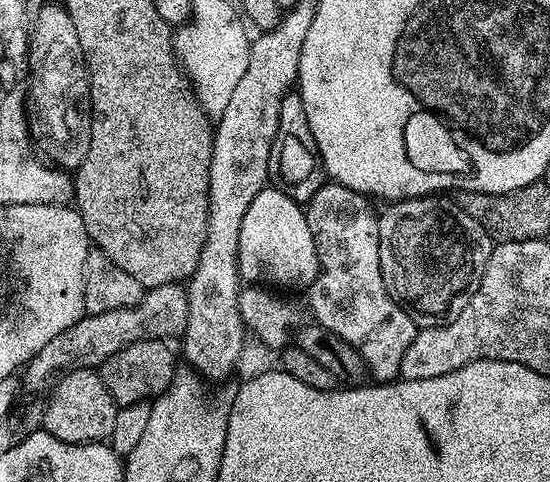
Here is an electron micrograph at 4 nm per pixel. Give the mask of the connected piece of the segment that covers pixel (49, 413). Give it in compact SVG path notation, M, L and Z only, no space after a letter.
M96 370L72 371L69 375L65 375L65 379L57 382L54 389L50 390L43 411L43 429L46 436L55 437L65 445L86 445L88 441L103 443L110 438L119 411L120 406L116 405L113 395L109 395L105 383L99 378Z

